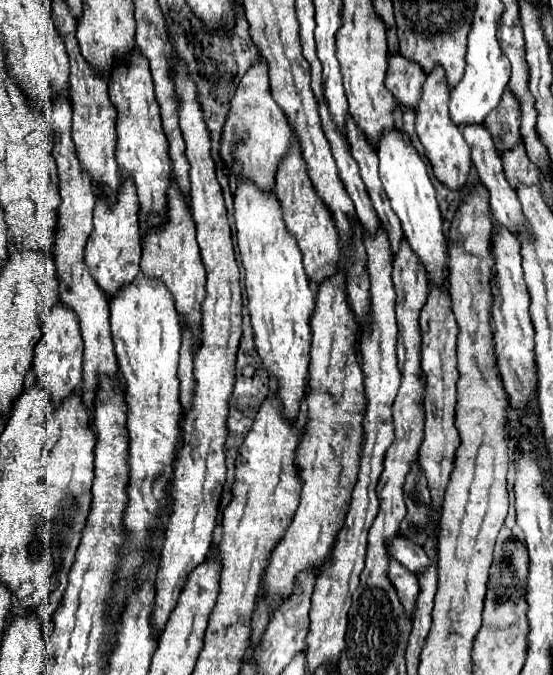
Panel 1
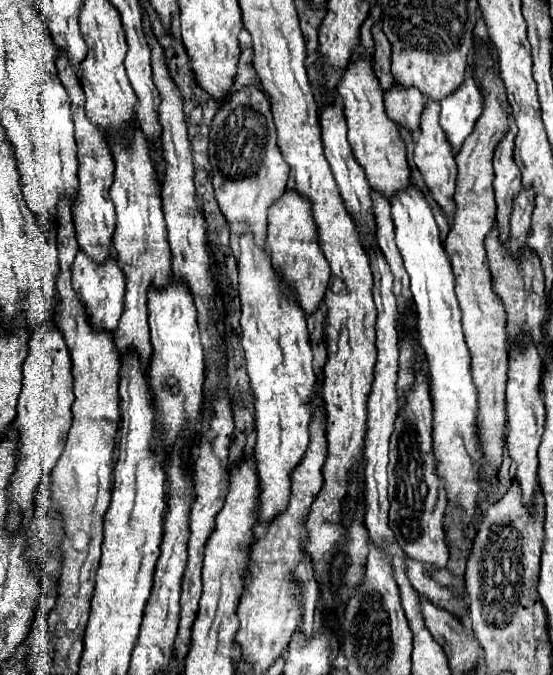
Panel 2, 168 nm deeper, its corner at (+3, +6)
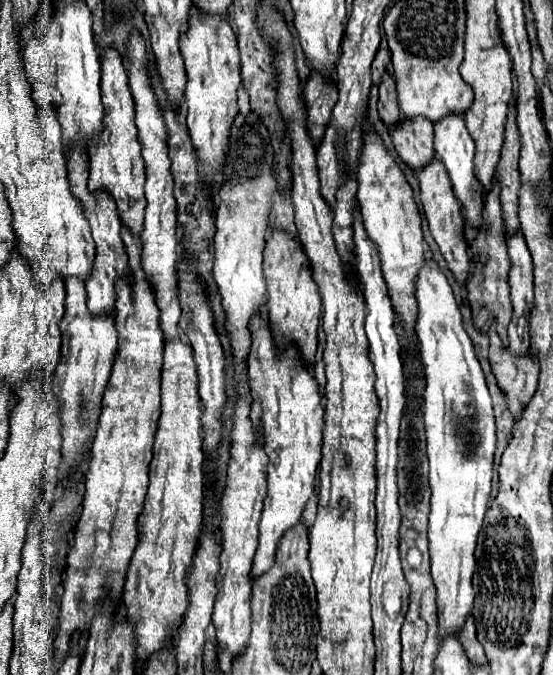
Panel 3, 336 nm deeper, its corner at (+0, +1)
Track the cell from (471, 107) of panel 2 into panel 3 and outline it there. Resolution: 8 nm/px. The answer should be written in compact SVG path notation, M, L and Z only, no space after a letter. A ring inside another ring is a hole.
M449 113L447 117L443 117L441 121L435 123L435 153L445 163L447 171L449 171L455 197L461 201L461 205L465 209L467 225L473 229L479 229L483 225L483 219L481 219L481 215L483 215L483 189L473 173L475 145L473 145L473 139L465 127L463 113Z

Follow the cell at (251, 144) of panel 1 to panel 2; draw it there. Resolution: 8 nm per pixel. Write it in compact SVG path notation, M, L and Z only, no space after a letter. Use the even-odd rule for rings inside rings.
M242 88L234 92L222 106L222 110L216 112L212 126L210 126L210 148L208 148L208 158L212 164L212 186L214 194L220 206L222 216L228 222L230 236L242 236L250 232L254 236L256 246L264 248L266 242L266 214L268 208L286 192L288 184L288 164L284 162L280 148L276 144L276 126L272 122L272 112L270 112L270 102L266 94L258 88Z

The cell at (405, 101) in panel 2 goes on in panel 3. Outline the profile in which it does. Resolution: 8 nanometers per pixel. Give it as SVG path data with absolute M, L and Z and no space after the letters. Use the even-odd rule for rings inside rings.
M403 117L389 133L397 153L409 167L419 169L435 157L433 123L425 117Z

